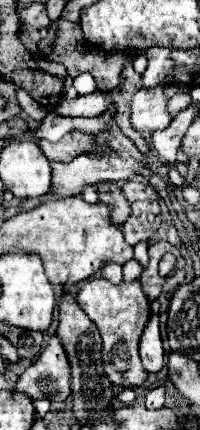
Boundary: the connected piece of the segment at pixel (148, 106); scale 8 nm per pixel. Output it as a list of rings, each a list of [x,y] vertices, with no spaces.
[[[162,86],[136,90],[130,102],[132,128],[138,130],[140,134],[164,130],[172,122],[172,118],[166,112],[166,102],[168,100],[162,92]]]

